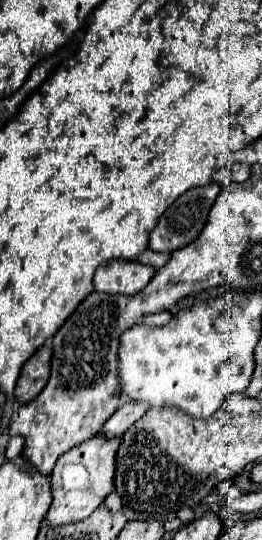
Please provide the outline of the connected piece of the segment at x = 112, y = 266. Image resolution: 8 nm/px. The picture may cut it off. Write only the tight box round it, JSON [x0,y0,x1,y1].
[94,260,154,294]

